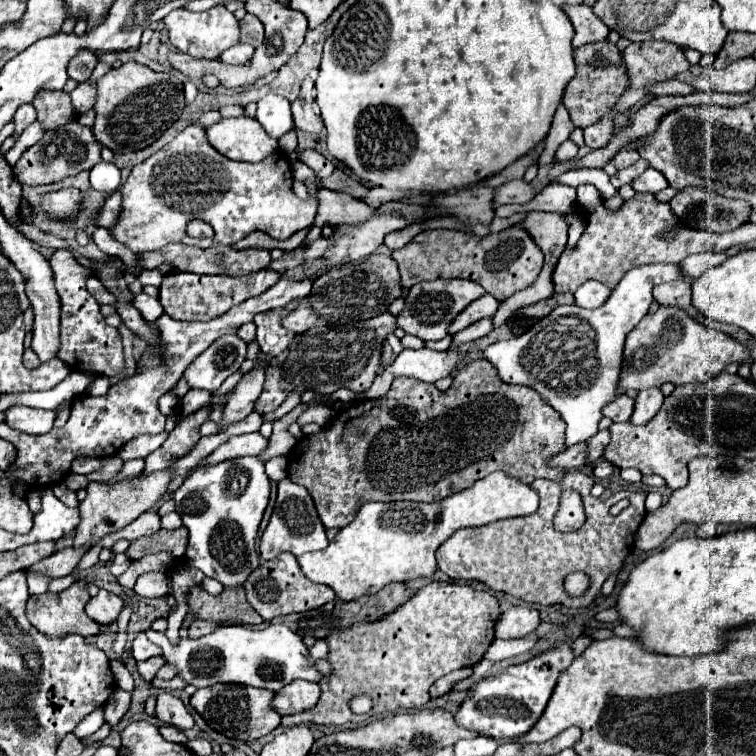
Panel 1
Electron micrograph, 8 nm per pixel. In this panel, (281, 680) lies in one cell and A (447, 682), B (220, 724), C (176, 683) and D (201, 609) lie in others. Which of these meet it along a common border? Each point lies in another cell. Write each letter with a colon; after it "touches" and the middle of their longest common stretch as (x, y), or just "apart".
A: apart
B: touches (239, 684)
C: touches (182, 678)
D: touches (237, 624)

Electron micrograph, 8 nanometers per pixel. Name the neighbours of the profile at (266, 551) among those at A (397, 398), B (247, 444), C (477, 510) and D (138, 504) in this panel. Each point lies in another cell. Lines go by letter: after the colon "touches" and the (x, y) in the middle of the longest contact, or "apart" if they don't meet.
A: touches (311, 497)
B: apart
C: touches (314, 550)
D: apart

